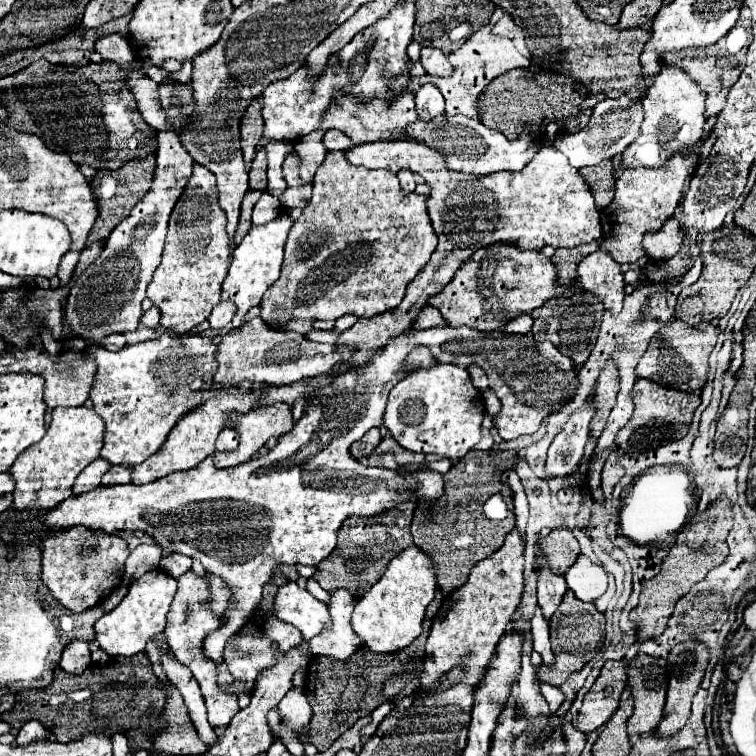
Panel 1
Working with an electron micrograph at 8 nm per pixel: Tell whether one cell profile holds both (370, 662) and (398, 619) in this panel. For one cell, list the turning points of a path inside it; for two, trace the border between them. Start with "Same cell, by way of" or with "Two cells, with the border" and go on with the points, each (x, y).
Two cells, with the border (362, 646), (366, 646), (366, 648), (372, 649), (372, 652), (378, 654), (389, 654), (404, 649)

